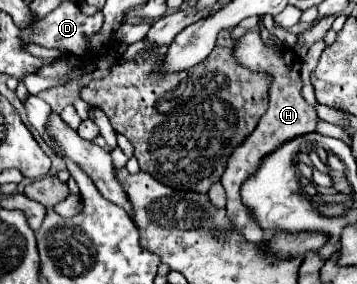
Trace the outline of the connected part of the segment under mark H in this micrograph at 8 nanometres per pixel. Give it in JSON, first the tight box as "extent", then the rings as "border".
{"extent":[222,31,318,243],"border":[[[248,31],[246,35],[242,35],[234,49],[236,49],[236,59],[244,67],[248,67],[252,71],[268,71],[274,77],[272,89],[270,89],[268,111],[258,121],[258,127],[252,131],[252,135],[240,147],[236,147],[236,151],[228,159],[228,167],[222,175],[222,185],[228,195],[228,205],[226,205],[228,217],[232,219],[234,227],[246,237],[246,241],[258,243],[264,239],[264,231],[262,231],[262,227],[256,227],[256,223],[252,223],[252,215],[248,215],[248,207],[244,207],[244,203],[240,199],[240,187],[242,187],[244,179],[248,179],[248,175],[252,175],[252,171],[256,171],[256,167],[260,167],[262,159],[268,157],[272,151],[276,151],[276,147],[284,145],[288,139],[296,139],[300,135],[314,133],[316,123],[318,123],[318,115],[316,115],[316,109],[312,105],[308,105],[302,97],[302,85],[304,85],[302,77],[300,77],[302,63],[292,49],[278,51],[278,49],[264,45],[258,31]]]}

